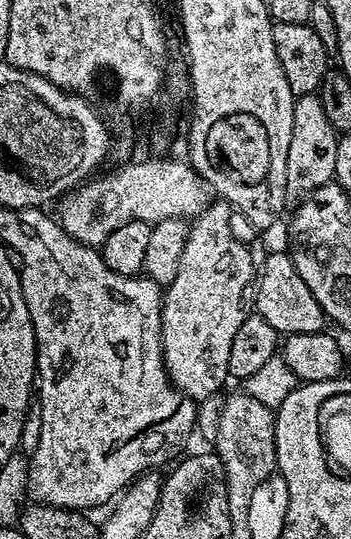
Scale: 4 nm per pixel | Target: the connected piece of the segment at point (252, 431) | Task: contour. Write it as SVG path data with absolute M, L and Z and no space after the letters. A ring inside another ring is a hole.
M247 392L232 394L222 405L220 430L214 439L219 461L222 463L222 474L230 474L230 466L244 466L248 478L252 478L252 490L259 495L264 481L271 474L277 473L276 445L274 444L274 414L269 407L251 398ZM224 433L228 434L224 434Z

